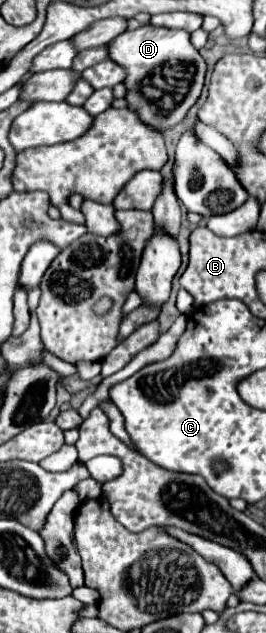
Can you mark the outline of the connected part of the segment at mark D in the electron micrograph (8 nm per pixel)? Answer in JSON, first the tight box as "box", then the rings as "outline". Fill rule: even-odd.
{"box":[109,27,207,131],"outline":[[[141,27],[135,31],[125,31],[119,35],[119,39],[113,39],[109,43],[109,57],[115,63],[121,63],[127,71],[125,87],[127,87],[127,101],[129,109],[137,111],[143,123],[149,123],[151,127],[157,127],[159,131],[175,127],[187,111],[195,105],[203,91],[207,63],[201,57],[201,53],[191,45],[191,35],[183,29],[165,29],[165,27]],[[169,61],[181,61],[181,63],[169,63]],[[153,79],[159,79],[159,97],[151,97],[143,91],[143,87],[149,89],[149,83]]]}

